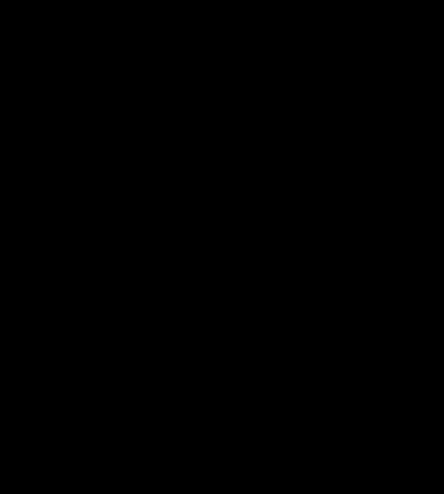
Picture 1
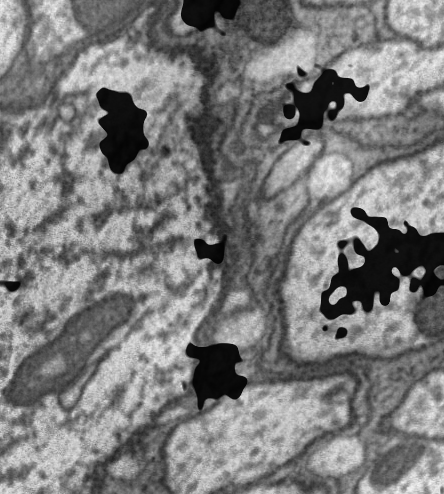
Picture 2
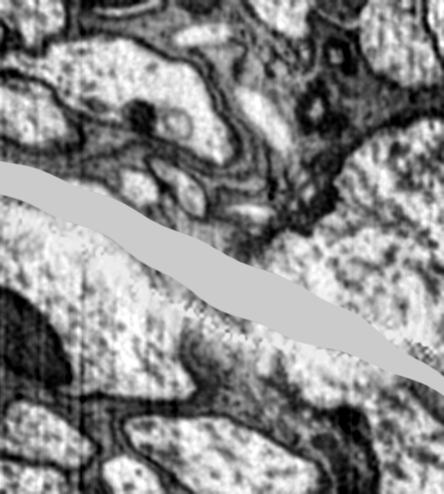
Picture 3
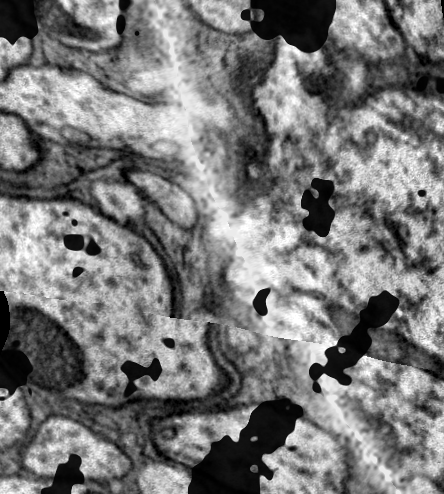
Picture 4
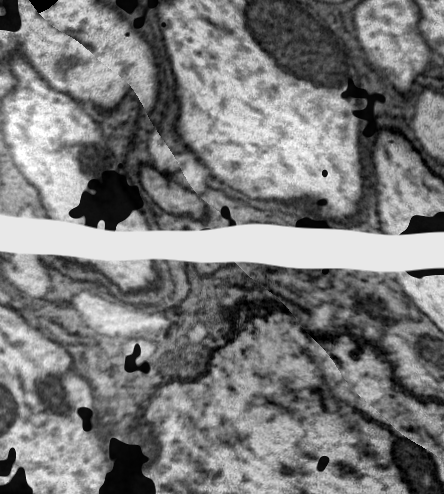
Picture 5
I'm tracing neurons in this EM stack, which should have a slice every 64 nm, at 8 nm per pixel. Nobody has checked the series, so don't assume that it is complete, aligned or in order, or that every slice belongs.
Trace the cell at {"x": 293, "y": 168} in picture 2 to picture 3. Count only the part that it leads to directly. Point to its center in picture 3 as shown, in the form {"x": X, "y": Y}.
{"x": 190, "y": 195}

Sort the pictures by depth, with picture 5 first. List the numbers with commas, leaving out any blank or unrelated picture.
5, 3, 4, 2

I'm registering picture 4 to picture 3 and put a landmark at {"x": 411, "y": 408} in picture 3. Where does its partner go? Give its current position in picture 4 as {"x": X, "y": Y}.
{"x": 423, "y": 376}

